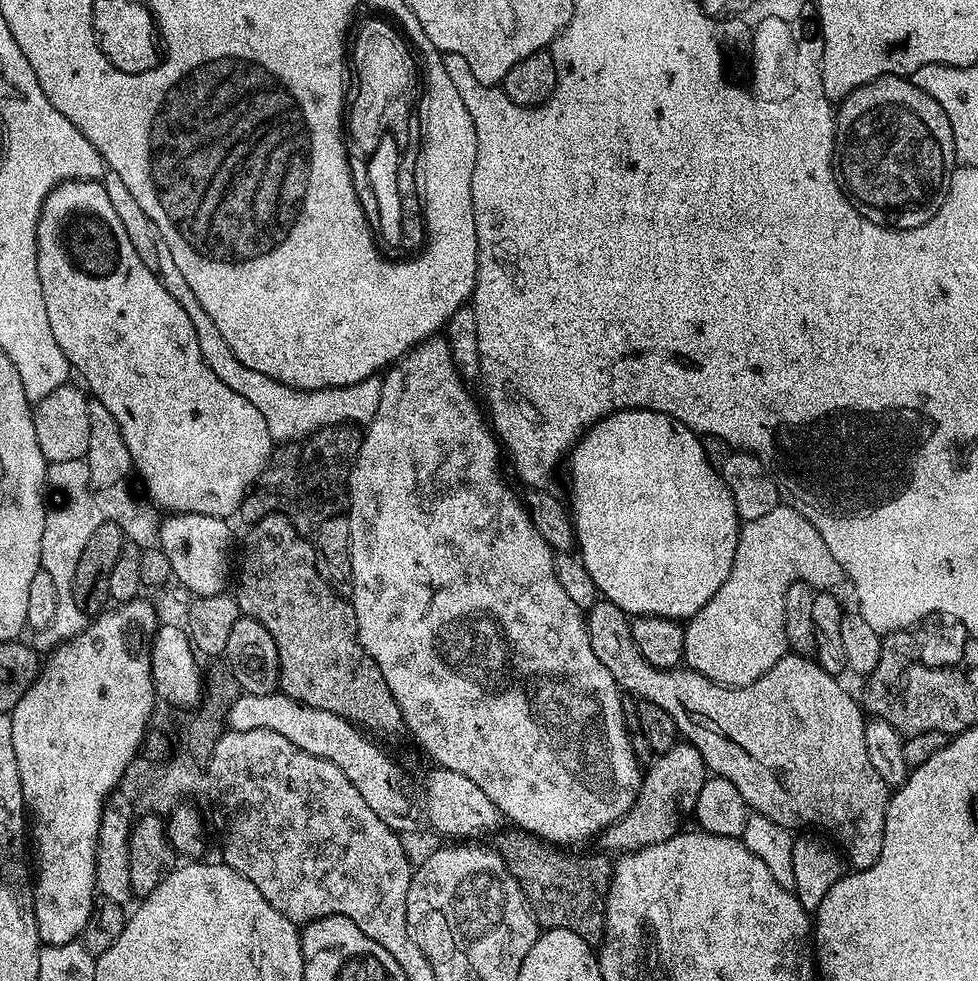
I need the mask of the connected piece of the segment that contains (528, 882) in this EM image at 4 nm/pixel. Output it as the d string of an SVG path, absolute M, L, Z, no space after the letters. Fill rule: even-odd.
M511 830L500 840L498 851L504 857L510 874L518 882L518 886L524 891L524 897L528 899L535 916L537 925L541 929L561 928L562 930L574 930L574 934L581 936L590 945L599 945L604 935L604 903L608 897L608 887L612 881L613 861L607 855L604 856L571 856L571 851L561 850L541 842L535 837L519 830Z

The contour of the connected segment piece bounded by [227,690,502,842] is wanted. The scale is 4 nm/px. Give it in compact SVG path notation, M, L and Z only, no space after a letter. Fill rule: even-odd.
M277 690L270 694L240 694L229 708L227 727L233 732L242 730L274 730L282 734L298 750L314 754L326 762L334 762L350 782L354 782L358 794L366 798L366 806L382 818L391 828L403 829L404 819L409 816L414 823L424 823L432 832L445 836L448 842L468 842L471 836L484 836L502 824L498 806L466 778L449 768L432 766L432 769L415 784L404 777L404 772L394 761L384 756L376 744L371 744L369 737L346 718L330 710L310 708L292 700Z

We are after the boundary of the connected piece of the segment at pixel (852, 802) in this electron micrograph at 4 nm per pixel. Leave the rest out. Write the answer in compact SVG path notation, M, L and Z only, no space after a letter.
M603 598L597 599L596 605L587 609L584 625L590 638L590 650L594 650L594 654L598 657L598 662L602 662L602 666L606 666L606 670L610 670L610 678L614 678L617 688L623 690L627 695L629 692L630 695L636 696L635 698L639 698L640 700L654 702L654 706L662 706L662 710L666 710L666 714L670 714L670 718L676 720L677 733L687 743L694 745L698 750L698 754L702 754L707 771L711 775L726 778L726 782L734 782L734 787L738 789L738 794L742 794L742 798L746 798L749 809L755 815L770 818L776 824L780 824L783 828L789 830L800 830L796 828L802 827L803 824L821 824L829 832L829 834L827 833L829 837L836 836L837 841L835 840L835 843L842 849L847 863L853 869L869 868L870 866L874 866L874 862L878 862L878 854L882 854L882 834L886 826L886 810L888 809L890 787L878 776L877 771L874 770L873 765L869 761L869 755L866 754L866 740L864 738L866 716L862 711L861 705L858 703L857 697L855 700L839 684L841 681L837 677L831 676L826 670L822 670L820 663L807 656L786 654L769 672L762 674L762 678L758 678L758 682L750 682L750 686L746 686L745 688L728 688L725 684L712 683L712 680L697 672L693 672L687 666L652 668L642 658L638 646L634 646L634 642L632 641L632 625L629 617L621 612L618 606L610 603L609 600Z

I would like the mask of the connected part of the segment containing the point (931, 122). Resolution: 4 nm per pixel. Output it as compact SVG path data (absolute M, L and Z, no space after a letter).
M879 76L876 80L870 81L869 84L858 86L845 100L839 101L838 111L836 112L836 155L834 157L834 167L836 175L841 185L846 189L853 206L866 218L870 218L870 222L890 228L917 228L925 224L930 218L934 218L934 214L942 206L942 202L948 193L948 187L952 185L952 174L958 167L958 161L950 118L946 118L942 106L938 106L938 102L934 98L930 98L930 94L917 91L915 93L916 108L900 108L900 84L902 84L902 80L899 76Z

